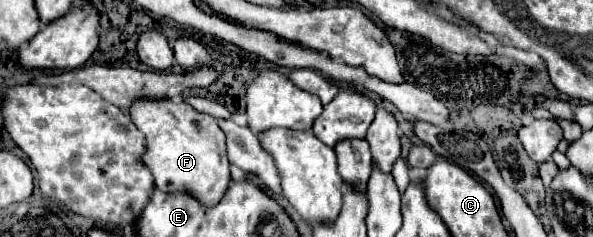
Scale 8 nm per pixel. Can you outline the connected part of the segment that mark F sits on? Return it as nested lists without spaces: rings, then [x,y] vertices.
[[[167,99],[135,101],[129,115],[147,139],[145,163],[155,175],[157,189],[165,193],[189,189],[189,195],[203,207],[213,207],[221,201],[231,181],[231,169],[225,153],[225,133],[221,133],[215,117],[199,113],[189,103],[173,103]]]

